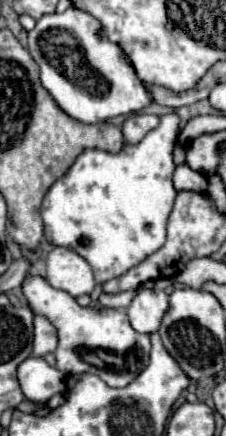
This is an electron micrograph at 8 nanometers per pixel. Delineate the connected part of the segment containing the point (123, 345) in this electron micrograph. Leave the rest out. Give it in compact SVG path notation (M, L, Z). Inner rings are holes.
M27 276L23 280L23 284L21 284L21 292L25 296L27 306L33 310L33 314L45 316L57 328L59 344L57 344L57 350L55 350L55 358L57 358L57 368L63 374L83 374L83 372L89 372L89 374L99 376L107 386L123 388L129 382L133 382L137 378L137 374L147 366L149 350L151 350L149 336L147 334L139 334L139 332L135 332L131 328L125 310L115 310L115 308L99 308L99 310L95 310L93 306L83 308L67 292L55 290L53 286L49 286L49 282L43 276ZM79 348L91 348L91 350L103 348L103 350L119 354L119 356L125 356L131 350L139 348L143 354L137 360L135 368L133 366L123 366L123 370L111 370L111 368L97 368L97 366L85 362L81 358L81 354L79 354Z

